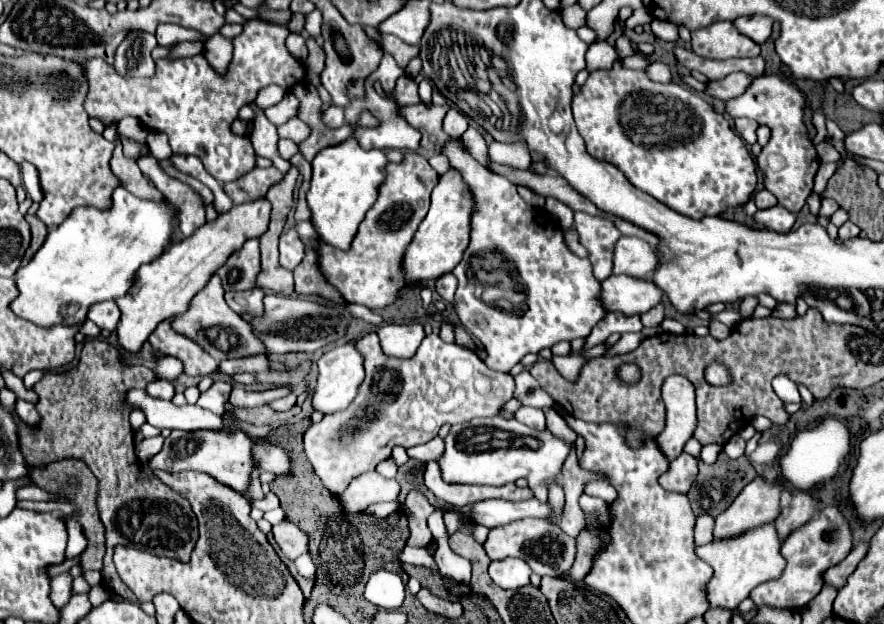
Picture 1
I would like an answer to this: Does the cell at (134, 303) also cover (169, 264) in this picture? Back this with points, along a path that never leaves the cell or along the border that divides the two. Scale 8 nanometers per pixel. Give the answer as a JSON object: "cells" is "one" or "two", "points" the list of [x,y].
{"cells":"one","points":[[149,286]]}

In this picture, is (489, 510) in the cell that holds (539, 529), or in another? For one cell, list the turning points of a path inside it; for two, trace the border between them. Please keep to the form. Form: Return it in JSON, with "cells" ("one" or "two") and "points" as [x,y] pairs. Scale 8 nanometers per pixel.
{"cells":"two","points":[[489,530],[493,529],[494,527],[509,525],[510,523],[519,521],[520,519],[538,518],[551,520]]}

